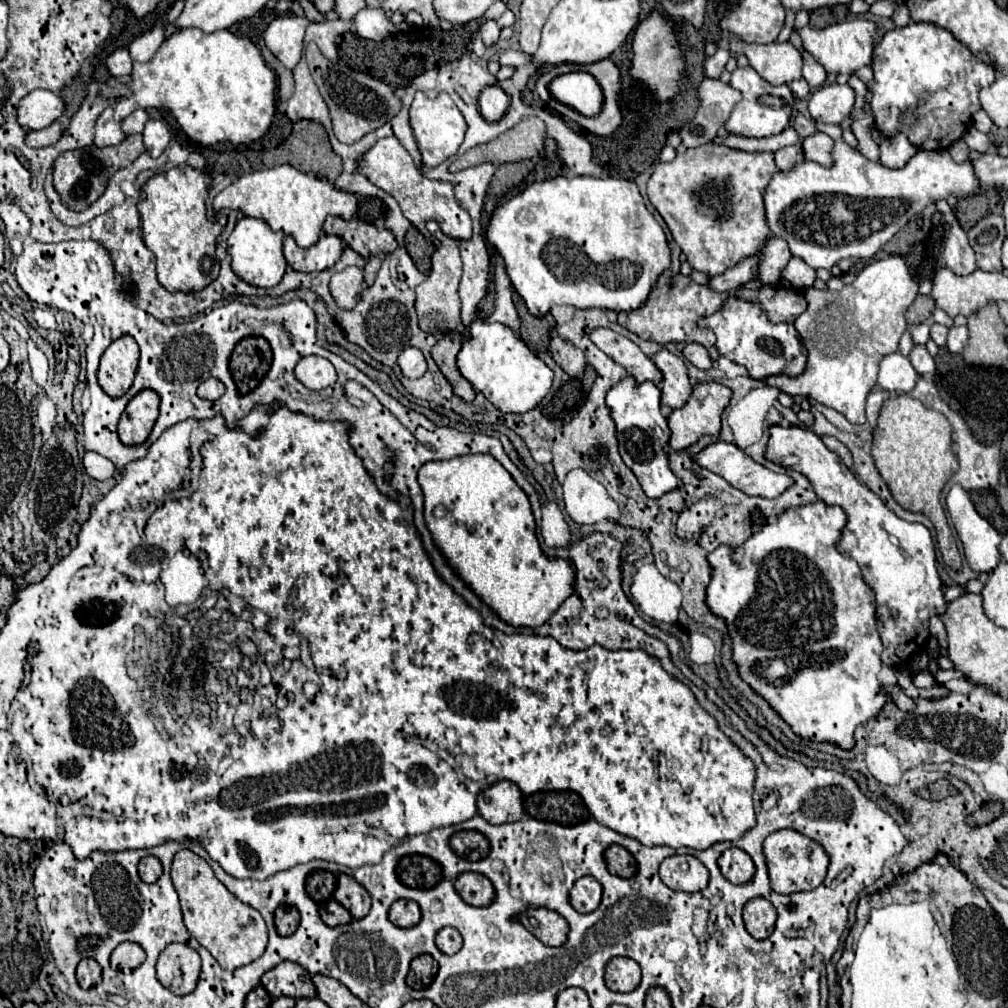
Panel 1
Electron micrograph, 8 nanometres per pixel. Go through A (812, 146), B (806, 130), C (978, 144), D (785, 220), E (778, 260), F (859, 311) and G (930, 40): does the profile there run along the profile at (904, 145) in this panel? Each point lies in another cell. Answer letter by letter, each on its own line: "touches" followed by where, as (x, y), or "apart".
A: apart
B: apart
C: apart
D: touches (898, 167)
E: apart
F: apart
G: touches (907, 137)

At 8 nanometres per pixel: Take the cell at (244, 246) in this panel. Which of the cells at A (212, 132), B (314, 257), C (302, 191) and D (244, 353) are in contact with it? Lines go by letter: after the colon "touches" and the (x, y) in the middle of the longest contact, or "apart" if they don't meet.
A: apart
B: touches (283, 252)
C: touches (265, 221)
D: apart

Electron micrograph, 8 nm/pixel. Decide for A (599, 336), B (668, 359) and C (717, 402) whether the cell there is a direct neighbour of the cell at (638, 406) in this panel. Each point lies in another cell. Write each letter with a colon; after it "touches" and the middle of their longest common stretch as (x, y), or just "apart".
A: touches (643, 382)
B: touches (661, 394)
C: touches (670, 432)

